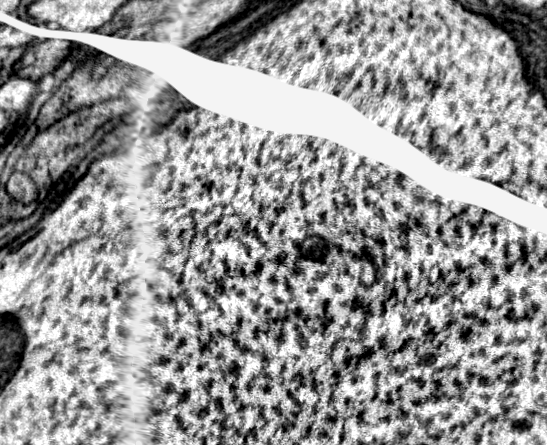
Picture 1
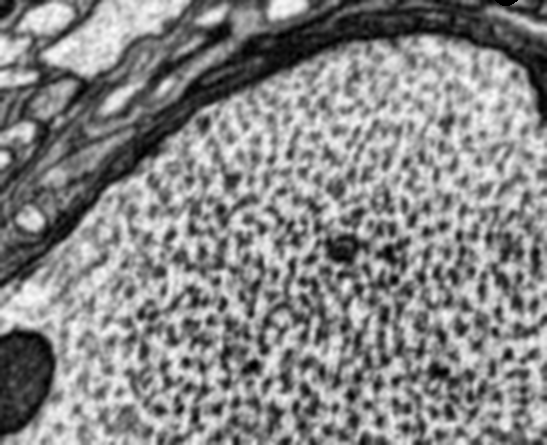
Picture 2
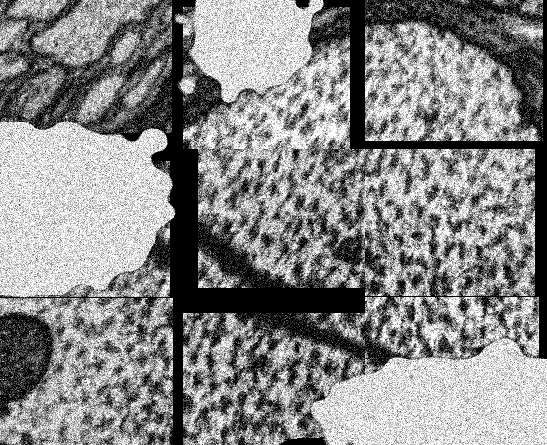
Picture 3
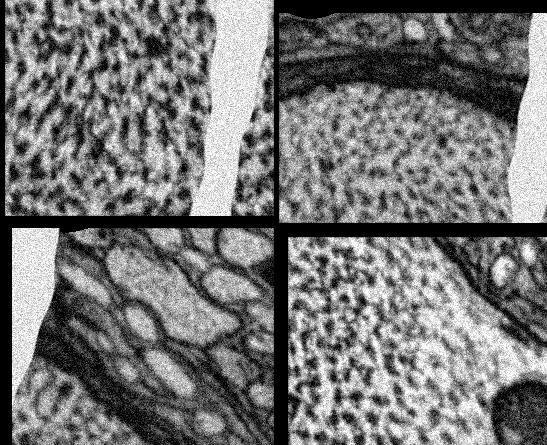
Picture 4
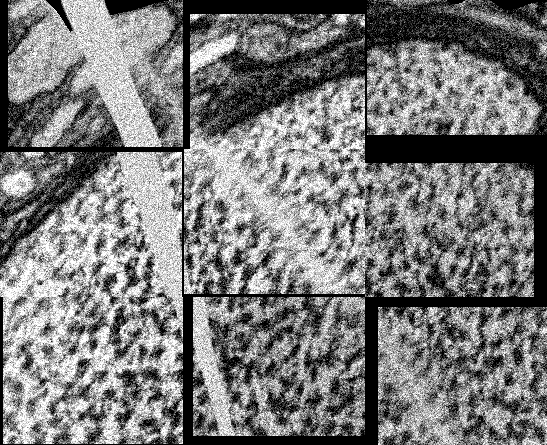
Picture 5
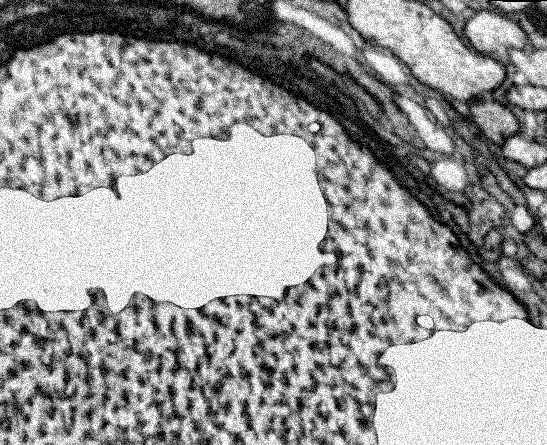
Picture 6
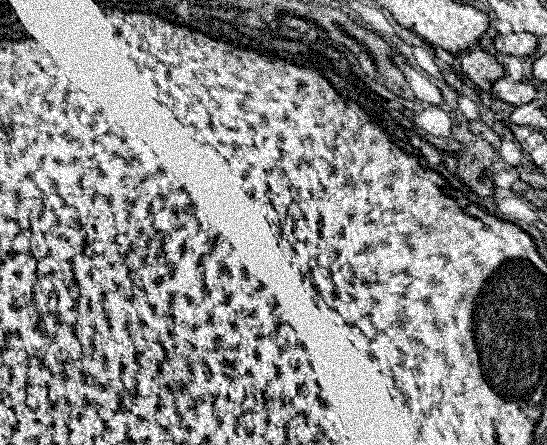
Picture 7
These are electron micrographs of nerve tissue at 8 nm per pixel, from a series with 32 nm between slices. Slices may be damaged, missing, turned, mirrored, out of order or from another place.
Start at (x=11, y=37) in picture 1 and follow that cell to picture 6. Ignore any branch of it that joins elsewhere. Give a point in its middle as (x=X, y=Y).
(x=532, y=98)

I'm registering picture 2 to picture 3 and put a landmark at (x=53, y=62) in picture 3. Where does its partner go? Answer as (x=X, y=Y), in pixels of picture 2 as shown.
(x=58, y=75)

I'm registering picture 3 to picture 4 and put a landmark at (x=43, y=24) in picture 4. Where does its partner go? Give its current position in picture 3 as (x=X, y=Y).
(x=439, y=259)

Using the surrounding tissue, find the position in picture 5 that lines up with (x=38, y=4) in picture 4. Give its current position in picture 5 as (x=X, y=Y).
(x=446, y=267)

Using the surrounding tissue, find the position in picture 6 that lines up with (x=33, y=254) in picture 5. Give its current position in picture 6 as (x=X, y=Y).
(x=434, y=244)

